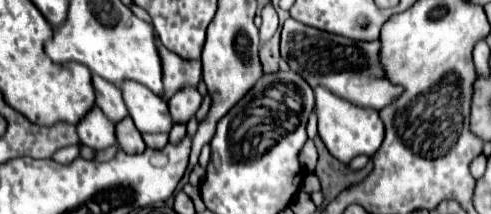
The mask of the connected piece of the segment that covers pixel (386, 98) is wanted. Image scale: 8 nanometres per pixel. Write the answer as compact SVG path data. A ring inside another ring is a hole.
M289 18L281 32L281 48L289 50L287 64L291 66L291 70L299 72L303 80L307 80L307 84L311 84L313 88L321 84L353 104L381 110L393 104L393 100L397 100L403 94L403 88L387 80L387 72L383 70L383 62L381 62L379 40L359 42L331 32L321 32L317 28L305 26Z

